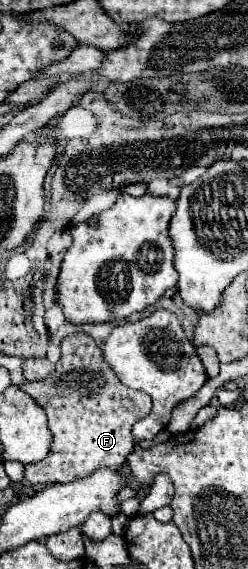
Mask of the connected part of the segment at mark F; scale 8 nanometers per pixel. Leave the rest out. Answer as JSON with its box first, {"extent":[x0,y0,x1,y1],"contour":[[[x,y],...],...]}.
{"extent":[20,332,152,484],"contour":[[[76,332],[70,334],[62,340],[62,356],[56,364],[56,370],[40,380],[40,382],[26,382],[24,386],[20,386],[26,394],[30,394],[44,410],[48,416],[48,428],[54,434],[52,446],[48,456],[42,462],[36,464],[28,464],[26,466],[26,480],[30,484],[66,484],[66,482],[74,482],[78,478],[88,478],[90,474],[94,474],[100,468],[110,468],[110,470],[120,470],[128,458],[128,454],[134,450],[134,440],[132,440],[132,426],[142,420],[150,408],[152,408],[152,400],[136,390],[126,388],[124,384],[120,384],[120,380],[116,378],[114,370],[104,362],[102,358],[102,350],[100,346],[94,342],[92,336]]]}

